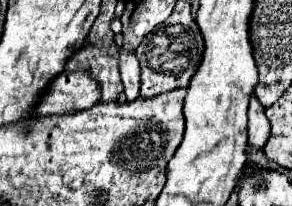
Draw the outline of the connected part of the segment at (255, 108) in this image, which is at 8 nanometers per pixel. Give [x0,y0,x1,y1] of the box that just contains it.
[248,95,270,149]

